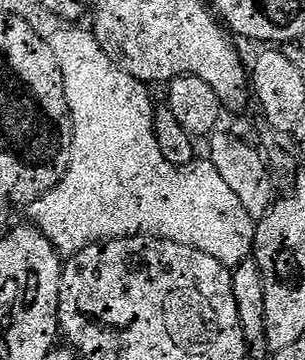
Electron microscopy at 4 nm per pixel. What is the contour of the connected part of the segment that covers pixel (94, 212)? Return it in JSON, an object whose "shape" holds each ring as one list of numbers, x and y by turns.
{"shape":[[64,25,48,39,54,57,58,57,58,69,62,69,68,112,72,115,72,152,62,181,38,201,27,204,26,211,32,218,29,220,64,257,77,255,90,245,107,243,109,239,152,235,155,239,169,239,178,245,210,253,214,261,222,261,224,267,235,269,252,255,256,223,250,213,242,209,242,201,234,197,230,185,222,181,218,169,214,169,207,158,200,157,185,167,175,167,162,157,162,149,158,149,154,137,154,102,144,92,147,91,145,84,113,67,95,34,82,28]]}

